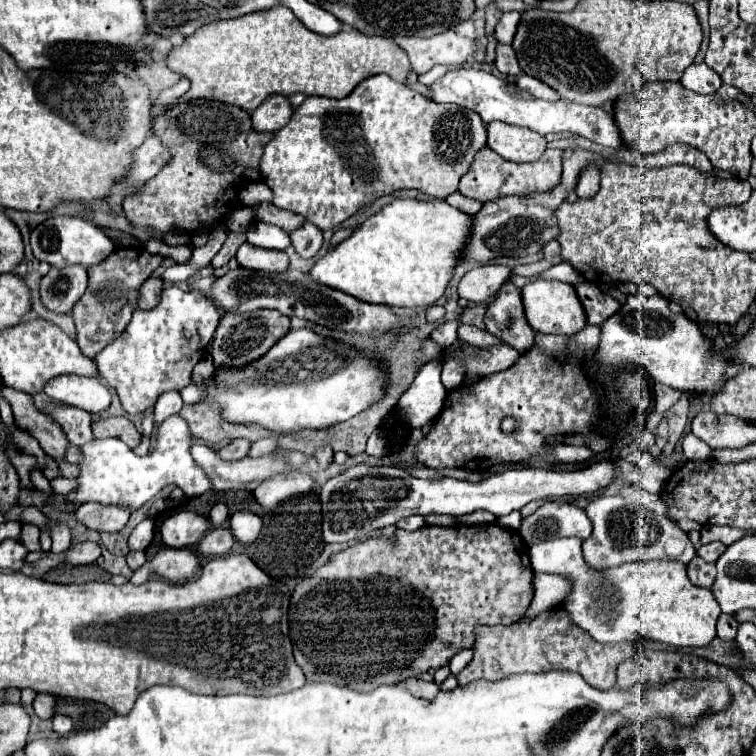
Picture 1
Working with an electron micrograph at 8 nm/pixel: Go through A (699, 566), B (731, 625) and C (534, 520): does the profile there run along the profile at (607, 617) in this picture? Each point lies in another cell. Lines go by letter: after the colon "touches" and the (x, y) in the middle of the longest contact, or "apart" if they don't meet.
A: touches (692, 582)
B: touches (716, 624)
C: touches (556, 538)

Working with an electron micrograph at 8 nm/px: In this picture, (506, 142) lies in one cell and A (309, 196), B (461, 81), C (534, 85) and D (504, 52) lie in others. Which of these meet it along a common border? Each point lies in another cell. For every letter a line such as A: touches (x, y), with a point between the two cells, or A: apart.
A: touches (486, 134)
B: touches (516, 125)
C: apart
D: apart

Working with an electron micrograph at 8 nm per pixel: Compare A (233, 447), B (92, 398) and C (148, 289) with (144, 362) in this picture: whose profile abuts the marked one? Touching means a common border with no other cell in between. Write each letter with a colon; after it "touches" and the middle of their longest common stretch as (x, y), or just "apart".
A: apart
B: touches (105, 383)
C: touches (155, 305)

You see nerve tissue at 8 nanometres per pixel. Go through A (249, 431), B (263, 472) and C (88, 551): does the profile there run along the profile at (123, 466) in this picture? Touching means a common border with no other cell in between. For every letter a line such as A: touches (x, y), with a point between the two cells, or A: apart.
A: touches (188, 425)
B: touches (200, 466)
C: apart

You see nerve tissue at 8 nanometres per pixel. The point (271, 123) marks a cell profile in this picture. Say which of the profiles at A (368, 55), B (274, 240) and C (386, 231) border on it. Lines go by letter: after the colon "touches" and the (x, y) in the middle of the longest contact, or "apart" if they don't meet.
A: touches (267, 97)
B: apart
C: apart

